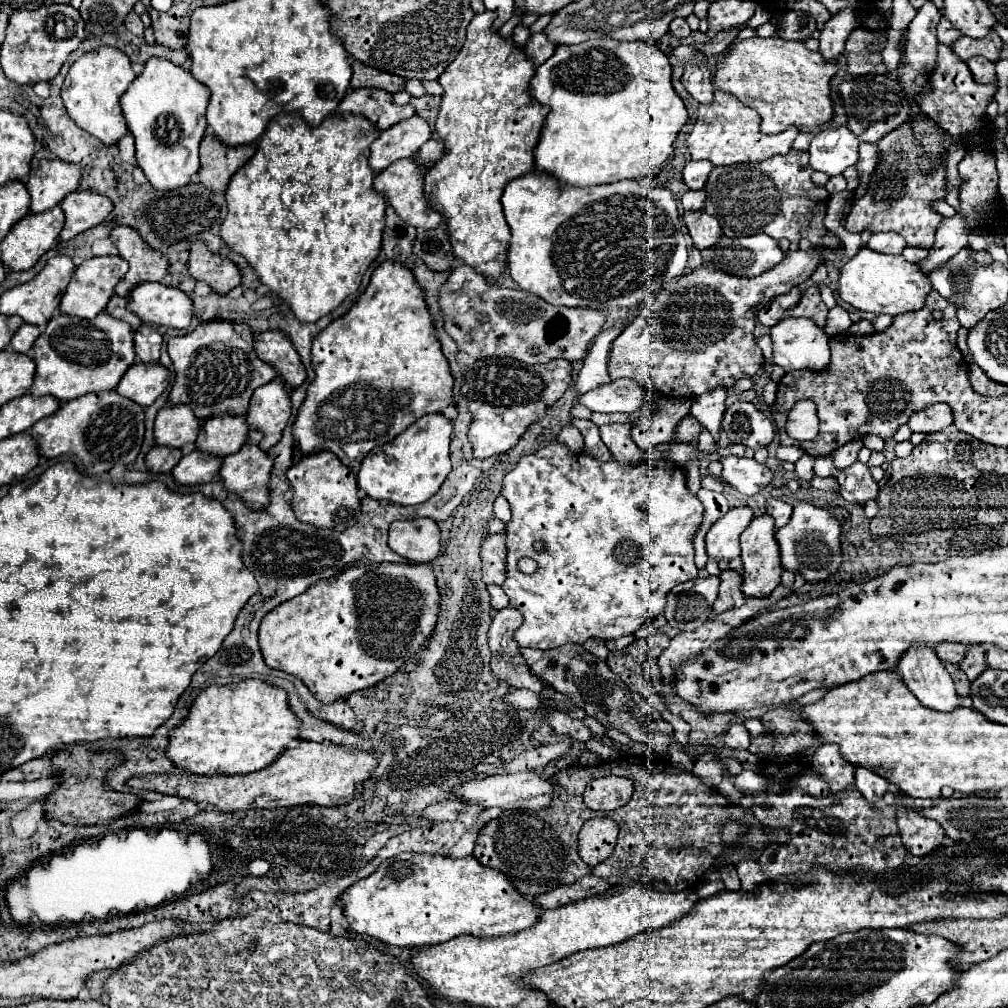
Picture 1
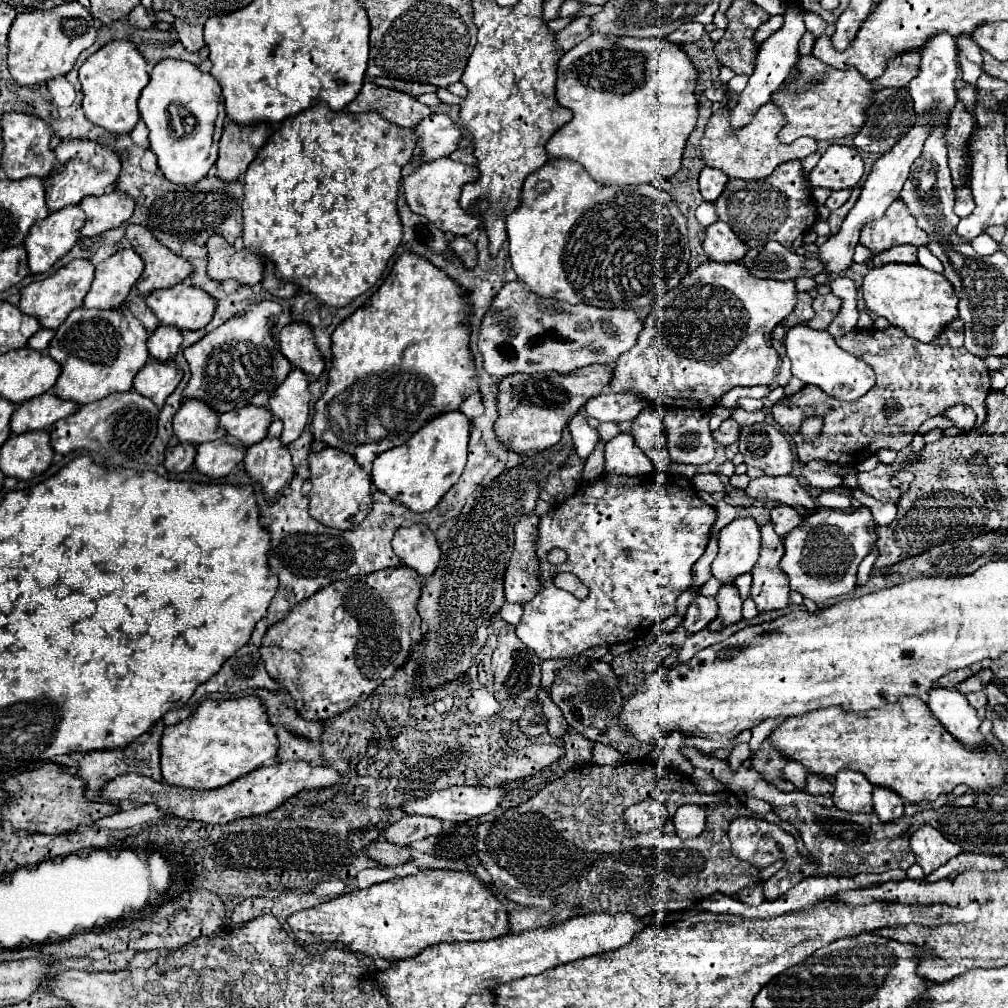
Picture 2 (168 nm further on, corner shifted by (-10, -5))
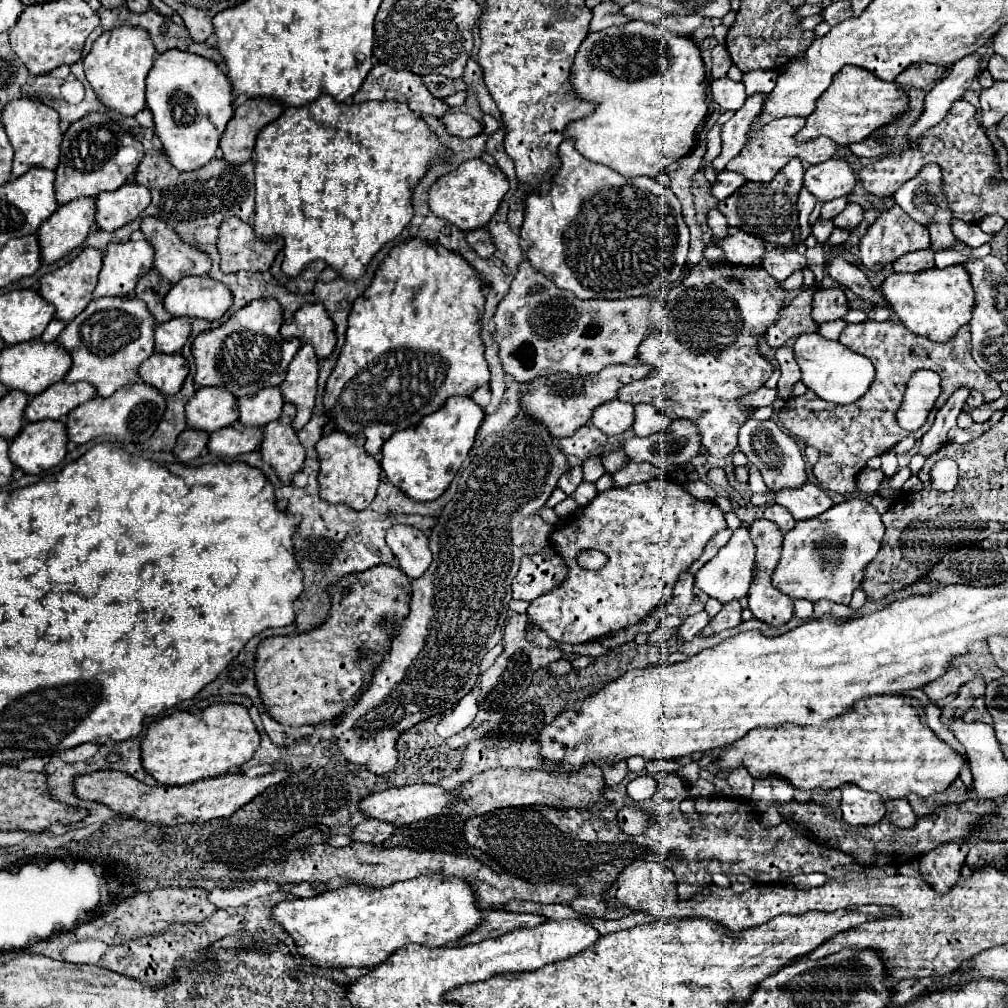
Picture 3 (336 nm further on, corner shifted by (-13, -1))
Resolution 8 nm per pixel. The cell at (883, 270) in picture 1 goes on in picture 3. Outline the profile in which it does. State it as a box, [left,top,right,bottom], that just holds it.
[879,266,975,342]

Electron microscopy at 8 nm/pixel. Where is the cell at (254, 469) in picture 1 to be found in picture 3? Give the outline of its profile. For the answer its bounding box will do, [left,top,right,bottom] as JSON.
[259,404,305,486]

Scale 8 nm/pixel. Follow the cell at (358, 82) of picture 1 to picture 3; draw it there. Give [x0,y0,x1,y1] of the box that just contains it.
[423,74,465,98]

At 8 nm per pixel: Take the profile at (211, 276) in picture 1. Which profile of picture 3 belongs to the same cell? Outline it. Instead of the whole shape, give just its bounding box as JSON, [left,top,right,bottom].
[217,218,283,272]

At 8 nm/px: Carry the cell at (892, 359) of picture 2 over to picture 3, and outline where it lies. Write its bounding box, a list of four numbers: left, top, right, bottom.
[777,314,1001,494]

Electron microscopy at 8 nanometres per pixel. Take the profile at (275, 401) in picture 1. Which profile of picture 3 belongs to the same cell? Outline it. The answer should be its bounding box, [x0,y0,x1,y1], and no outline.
[279,344,319,432]

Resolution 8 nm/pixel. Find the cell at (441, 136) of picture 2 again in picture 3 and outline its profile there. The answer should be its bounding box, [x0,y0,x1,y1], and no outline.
[441,112,481,138]

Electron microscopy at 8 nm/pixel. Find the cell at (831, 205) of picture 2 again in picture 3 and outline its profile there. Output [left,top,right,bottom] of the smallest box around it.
[821,198,847,220]

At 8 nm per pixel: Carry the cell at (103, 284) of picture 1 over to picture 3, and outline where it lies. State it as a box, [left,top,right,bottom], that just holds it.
[93,240,153,298]

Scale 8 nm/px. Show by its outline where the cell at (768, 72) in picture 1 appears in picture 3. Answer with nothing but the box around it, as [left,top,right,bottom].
[795,66,907,144]

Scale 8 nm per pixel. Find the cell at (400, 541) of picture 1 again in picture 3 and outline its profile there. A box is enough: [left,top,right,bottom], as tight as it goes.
[387,526,431,580]

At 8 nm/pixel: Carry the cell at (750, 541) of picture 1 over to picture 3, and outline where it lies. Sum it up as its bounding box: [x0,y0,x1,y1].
[751,518,783,562]

